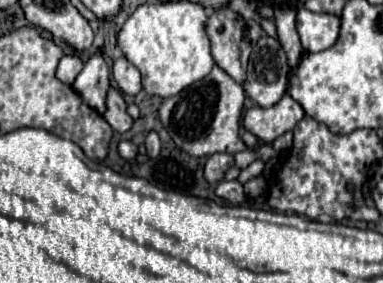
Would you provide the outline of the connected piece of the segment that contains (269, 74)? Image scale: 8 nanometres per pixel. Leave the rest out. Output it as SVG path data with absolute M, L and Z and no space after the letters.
M262 35L250 55L244 83L246 95L250 95L250 99L260 107L272 107L284 97L288 89L288 75L290 65L286 51L278 39Z

